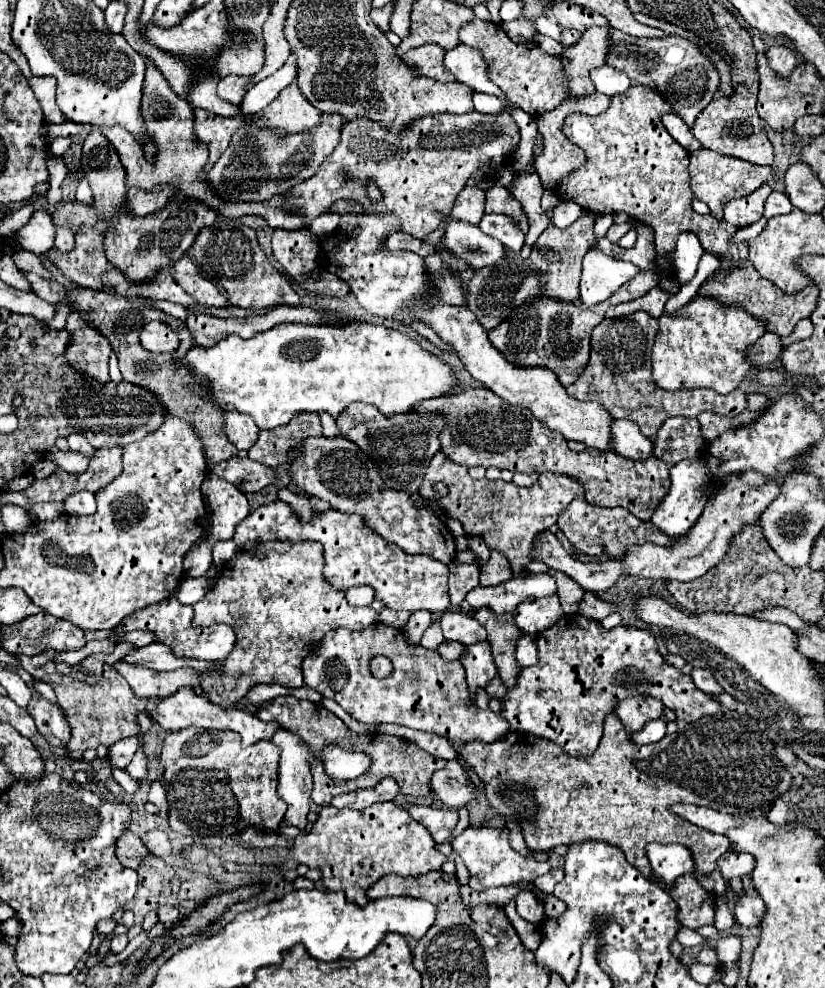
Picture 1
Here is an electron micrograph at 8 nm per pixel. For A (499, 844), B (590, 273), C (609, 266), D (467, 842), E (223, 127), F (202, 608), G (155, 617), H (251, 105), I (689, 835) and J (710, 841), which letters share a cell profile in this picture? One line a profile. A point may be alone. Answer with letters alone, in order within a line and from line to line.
A D
B C
E
F
G
H
I J

